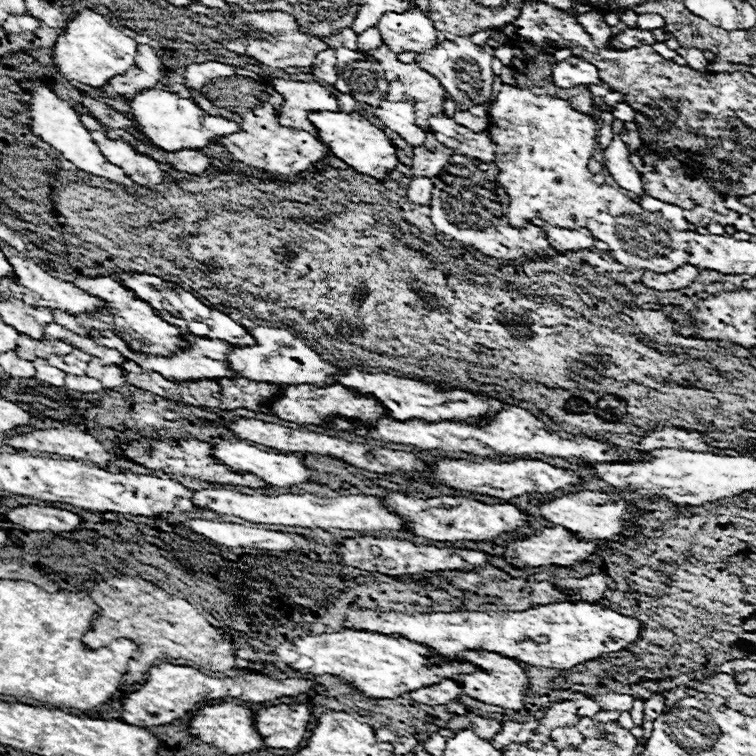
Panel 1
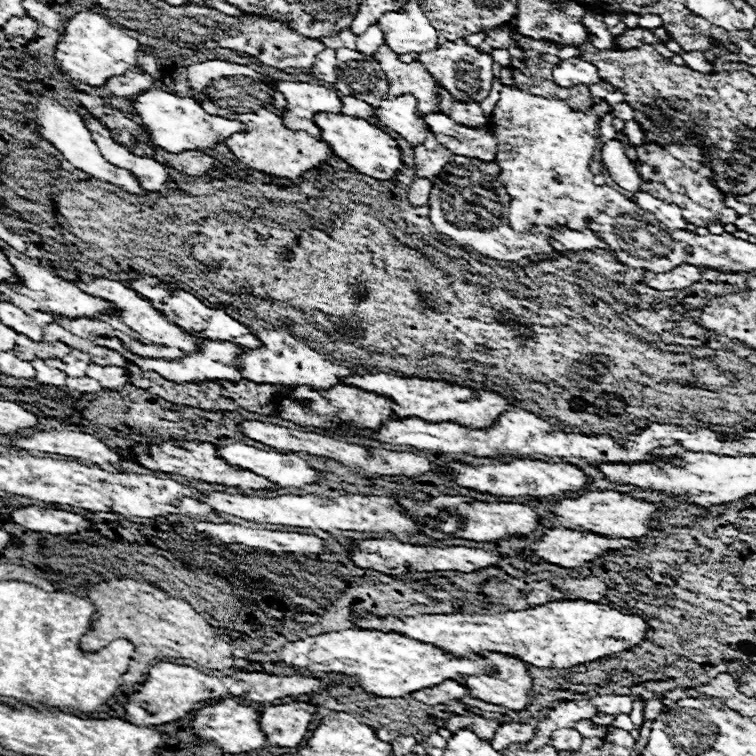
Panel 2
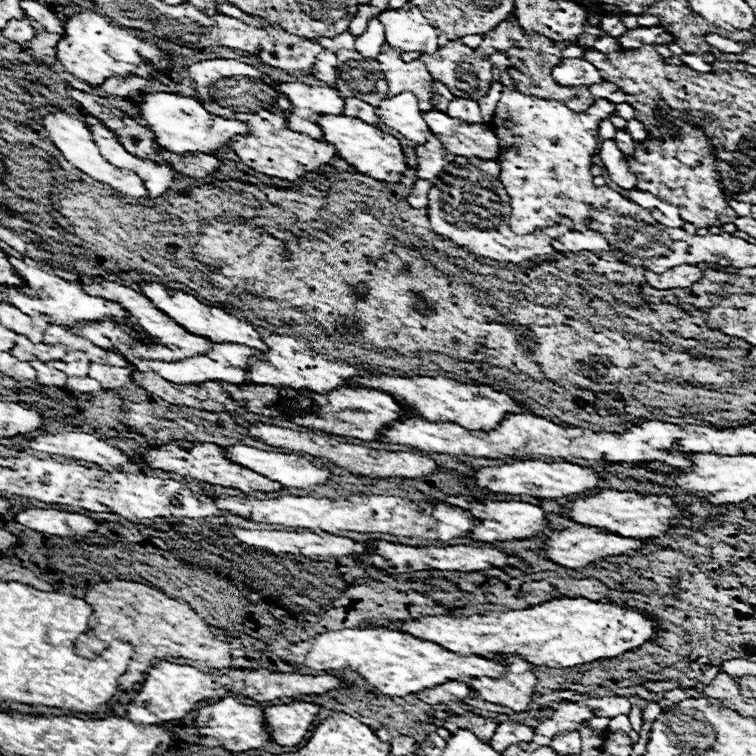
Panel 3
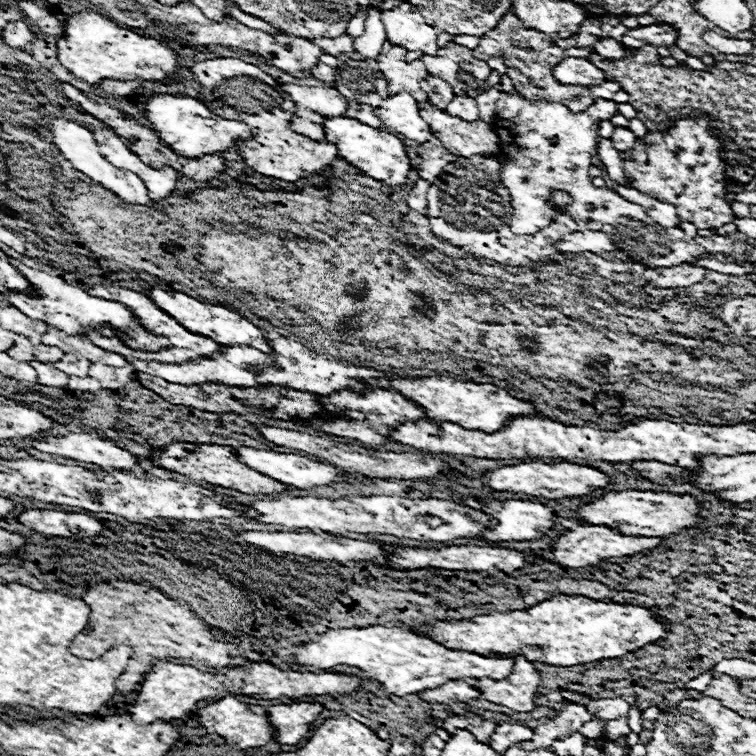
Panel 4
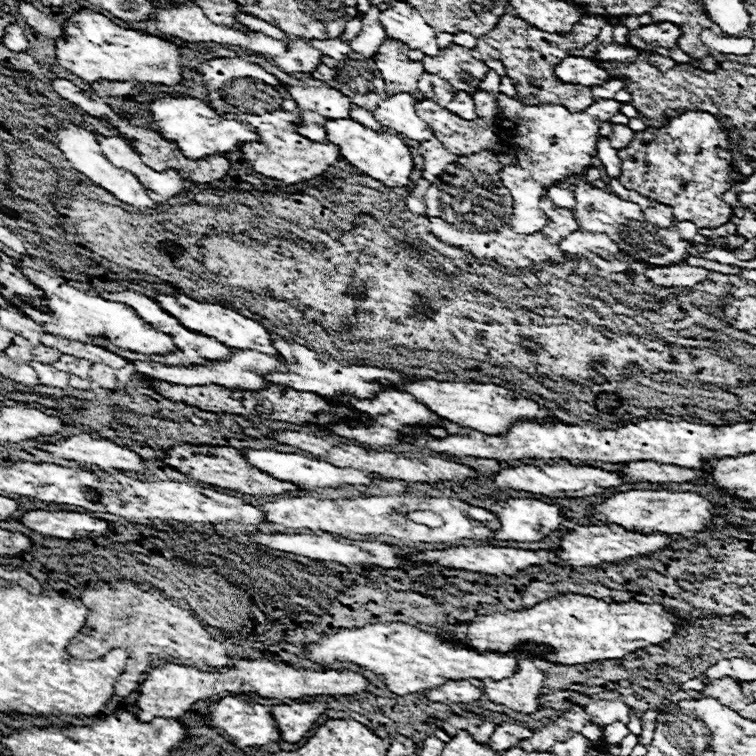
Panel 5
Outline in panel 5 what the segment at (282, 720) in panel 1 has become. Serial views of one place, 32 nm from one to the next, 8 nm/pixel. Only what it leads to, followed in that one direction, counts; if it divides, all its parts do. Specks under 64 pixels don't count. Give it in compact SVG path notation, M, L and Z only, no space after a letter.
M294 702L294 704L280 704L272 706L272 716L280 730L282 742L296 744L300 742L306 732L312 728L316 718L326 710L324 702Z

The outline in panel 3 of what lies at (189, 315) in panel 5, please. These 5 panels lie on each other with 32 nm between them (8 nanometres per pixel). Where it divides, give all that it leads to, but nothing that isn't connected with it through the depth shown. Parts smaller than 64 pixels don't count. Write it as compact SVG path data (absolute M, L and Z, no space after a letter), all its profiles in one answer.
M142 280L138 284L140 288L140 294L144 294L146 298L152 300L152 304L162 310L168 318L172 318L176 324L180 324L186 332L190 334L196 334L196 336L204 336L204 338L210 338L212 342L230 342L230 344L244 344L248 348L256 348L256 350L264 350L266 344L260 340L260 334L246 322L246 320L240 320L232 314L228 314L224 308L214 308L214 306L206 306L202 304L198 298L194 298L192 294L186 294L182 290L172 290L164 284L158 284L158 282L148 282L148 280Z

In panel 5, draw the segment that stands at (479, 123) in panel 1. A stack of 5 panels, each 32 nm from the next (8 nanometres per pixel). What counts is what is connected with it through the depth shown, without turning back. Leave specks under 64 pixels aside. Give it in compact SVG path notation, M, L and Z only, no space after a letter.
M458 92L458 94L454 96L454 100L452 100L446 108L448 108L452 114L462 116L464 120L476 120L476 118L478 118L474 100L472 100L472 96L468 96L466 92Z

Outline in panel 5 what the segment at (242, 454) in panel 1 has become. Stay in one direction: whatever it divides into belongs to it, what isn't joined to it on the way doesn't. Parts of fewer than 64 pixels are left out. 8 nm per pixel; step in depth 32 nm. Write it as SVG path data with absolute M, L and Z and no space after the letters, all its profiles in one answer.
M242 448L242 454L246 456L248 464L252 464L254 468L270 474L276 480L292 482L302 488L328 488L328 486L342 486L342 484L370 486L372 480L376 478L372 474L364 474L364 472L350 470L350 468L338 468L338 466L328 464L326 460L312 460L312 458L300 456L300 454L284 454L284 452L276 452L276 450L252 450L252 448Z

